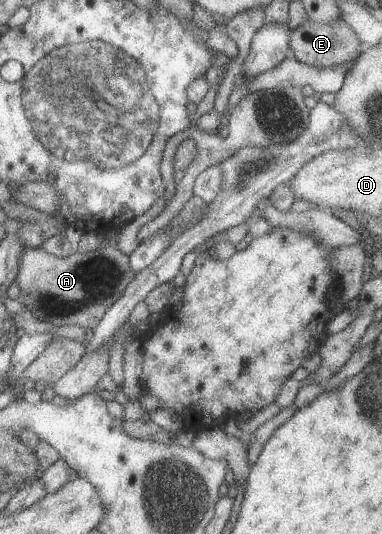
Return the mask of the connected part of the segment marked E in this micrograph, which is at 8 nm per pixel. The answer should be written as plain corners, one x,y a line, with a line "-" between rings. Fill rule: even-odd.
305,18
297,28
290,31
289,53
295,57
295,60
312,67
330,67
345,64
345,62
352,63
363,49
355,32
341,18
337,18
329,24
315,24
313,20

